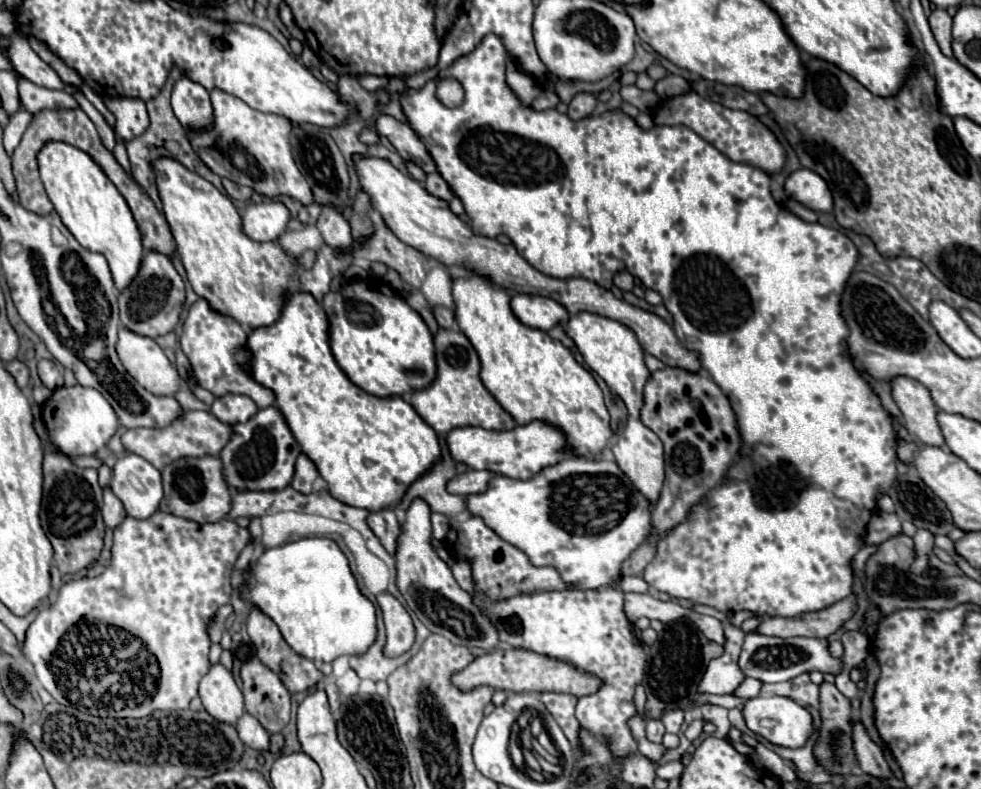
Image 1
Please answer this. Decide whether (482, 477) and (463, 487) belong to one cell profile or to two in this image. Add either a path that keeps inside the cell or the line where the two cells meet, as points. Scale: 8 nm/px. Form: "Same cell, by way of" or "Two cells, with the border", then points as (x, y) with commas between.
Same cell, by way of (476, 487)

